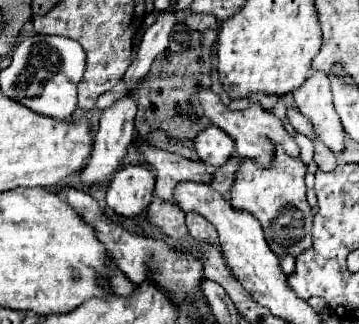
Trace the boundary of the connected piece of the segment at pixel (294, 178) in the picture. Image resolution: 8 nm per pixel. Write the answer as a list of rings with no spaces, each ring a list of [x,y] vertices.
[[[273,145],[275,155],[271,167],[261,167],[255,159],[241,159],[239,169],[233,179],[231,189],[231,205],[237,209],[249,211],[265,231],[265,239],[277,257],[289,253],[297,257],[301,249],[311,245],[311,223],[313,213],[305,197],[305,175],[307,165],[285,153],[281,145]]]

